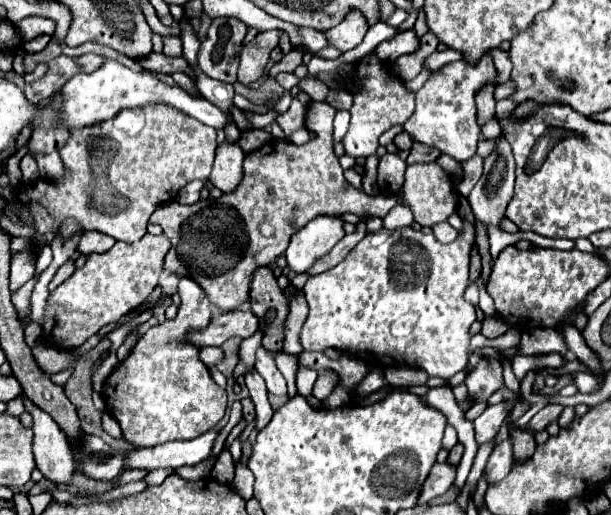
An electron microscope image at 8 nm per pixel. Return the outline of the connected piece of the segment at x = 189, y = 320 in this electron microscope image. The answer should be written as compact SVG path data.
M181 278L179 296L181 304L177 308L177 316L171 320L167 318L165 322L151 326L145 334L141 334L131 354L115 366L101 390L101 396L107 404L107 412L121 424L125 440L139 448L151 448L171 440L193 440L211 430L225 416L227 394L215 384L209 374L209 368L199 360L199 346L187 340L191 332L199 332L209 326L209 320L213 318L211 302L205 292L201 292L201 288L197 288L197 284L193 284L193 280L189 278Z

